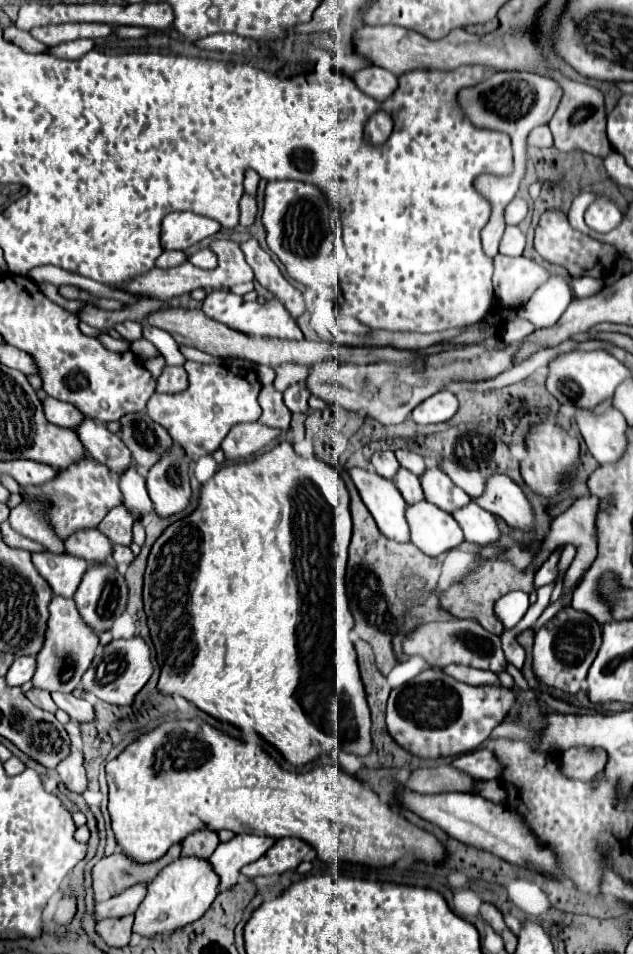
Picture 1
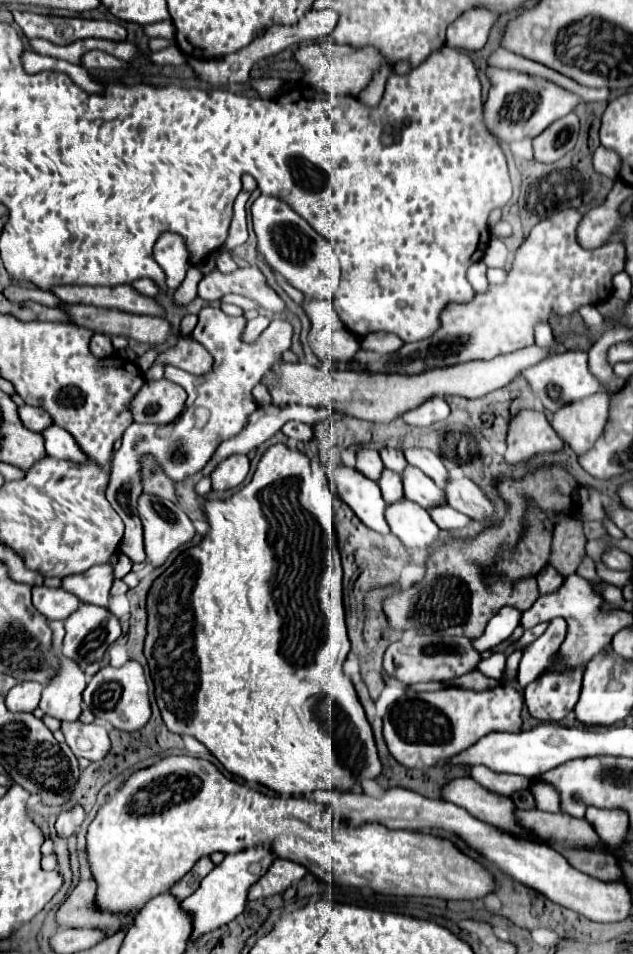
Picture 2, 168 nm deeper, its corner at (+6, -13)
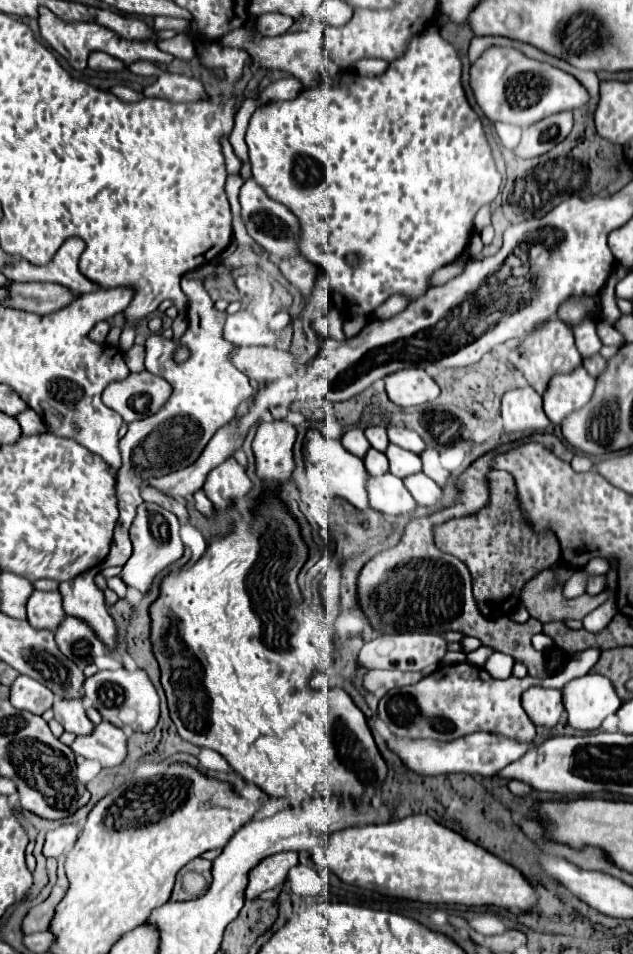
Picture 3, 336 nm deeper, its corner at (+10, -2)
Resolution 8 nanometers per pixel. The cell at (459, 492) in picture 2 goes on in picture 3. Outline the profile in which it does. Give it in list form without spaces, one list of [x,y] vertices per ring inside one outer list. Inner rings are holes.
[[[426,448],[420,458],[422,458],[422,472],[426,476],[430,476],[438,486],[446,486],[448,472],[442,470],[440,460],[438,460],[438,452],[434,448]]]

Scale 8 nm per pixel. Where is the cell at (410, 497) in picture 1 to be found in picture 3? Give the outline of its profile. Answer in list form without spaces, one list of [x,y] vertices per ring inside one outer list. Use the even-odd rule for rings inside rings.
[[[370,448],[370,450],[366,452],[364,466],[366,466],[366,472],[368,472],[370,476],[382,476],[382,474],[388,472],[388,458],[386,458],[382,452]]]

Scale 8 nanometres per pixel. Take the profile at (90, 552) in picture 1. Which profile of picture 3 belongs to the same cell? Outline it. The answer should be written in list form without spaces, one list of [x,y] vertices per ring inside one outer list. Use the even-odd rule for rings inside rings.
[[[98,568],[88,570],[86,574],[80,574],[78,578],[60,584],[64,612],[86,622],[94,630],[94,634],[98,634],[104,646],[108,650],[114,650],[118,646],[118,632],[112,616],[108,614],[104,594],[94,584],[96,574]]]

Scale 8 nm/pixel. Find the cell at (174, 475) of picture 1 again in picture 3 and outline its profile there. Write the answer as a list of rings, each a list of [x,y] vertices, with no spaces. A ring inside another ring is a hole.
[[[142,502],[138,506],[136,518],[134,518],[130,530],[128,530],[134,552],[132,552],[130,560],[124,564],[124,568],[120,572],[120,578],[128,588],[134,588],[140,594],[146,594],[152,588],[156,576],[160,576],[162,572],[172,568],[172,564],[182,558],[184,544],[178,536],[178,530],[180,530],[178,518],[170,510],[166,510],[158,504],[150,504],[150,502]]]

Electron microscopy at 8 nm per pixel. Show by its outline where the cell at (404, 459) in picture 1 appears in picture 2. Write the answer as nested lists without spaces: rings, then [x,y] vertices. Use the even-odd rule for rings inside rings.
[[[380,449],[380,457],[384,461],[384,467],[396,471],[398,475],[402,475],[402,469],[406,469],[406,465],[408,465],[408,461],[400,449]]]

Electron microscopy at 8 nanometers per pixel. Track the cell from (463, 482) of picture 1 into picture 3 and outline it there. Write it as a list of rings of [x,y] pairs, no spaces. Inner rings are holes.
[[[386,426],[386,432],[388,432],[388,440],[404,450],[410,450],[414,454],[420,454],[426,444],[422,442],[422,438],[414,432],[414,430],[408,430],[404,426]]]

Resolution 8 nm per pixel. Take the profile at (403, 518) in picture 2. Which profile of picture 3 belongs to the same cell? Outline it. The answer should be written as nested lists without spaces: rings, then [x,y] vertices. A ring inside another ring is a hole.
[[[382,474],[382,478],[370,476],[366,480],[366,492],[370,498],[370,506],[384,512],[384,514],[406,514],[412,512],[418,504],[414,502],[412,494],[406,490],[404,482],[396,476]]]

